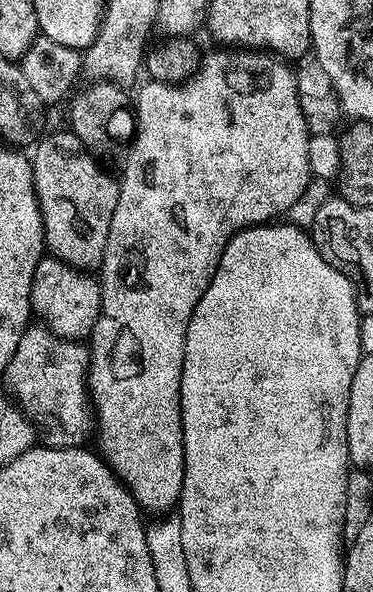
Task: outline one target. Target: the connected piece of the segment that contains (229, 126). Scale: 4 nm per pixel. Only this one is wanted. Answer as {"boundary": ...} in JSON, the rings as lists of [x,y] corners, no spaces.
{"boundary":[[[216,48],[220,50],[212,50],[204,58],[204,63],[199,63],[198,69],[189,75],[182,82],[154,82],[145,81],[145,86],[134,94],[134,108],[136,104],[136,139],[132,142],[132,147],[128,150],[128,159],[124,162],[124,175],[119,175],[120,195],[118,196],[118,204],[114,208],[114,216],[110,220],[110,236],[106,244],[106,252],[104,253],[104,265],[99,267],[98,281],[100,283],[100,295],[102,296],[102,304],[100,305],[100,315],[98,316],[98,324],[94,324],[90,335],[90,361],[88,363],[88,383],[90,389],[90,401],[94,407],[94,418],[98,423],[98,438],[100,434],[99,453],[103,455],[109,466],[112,467],[117,478],[128,487],[128,491],[132,494],[132,498],[140,506],[141,511],[151,513],[156,516],[163,515],[165,512],[171,511],[173,507],[179,503],[180,493],[182,492],[182,480],[184,479],[184,437],[182,436],[182,416],[180,415],[180,385],[182,384],[182,364],[184,363],[184,353],[186,352],[186,328],[190,324],[190,316],[194,312],[194,308],[198,304],[198,300],[202,300],[202,292],[206,292],[206,288],[210,284],[210,280],[214,276],[214,272],[218,268],[218,260],[222,260],[222,252],[226,248],[226,244],[232,239],[237,232],[245,230],[247,226],[258,226],[261,224],[271,223],[279,216],[287,215],[291,206],[299,200],[299,197],[306,192],[308,183],[313,179],[310,172],[310,152],[308,151],[308,140],[310,137],[307,128],[307,122],[303,116],[302,104],[300,103],[298,84],[296,83],[296,74],[293,67],[289,65],[285,59],[277,56],[275,53],[259,48]]]}

